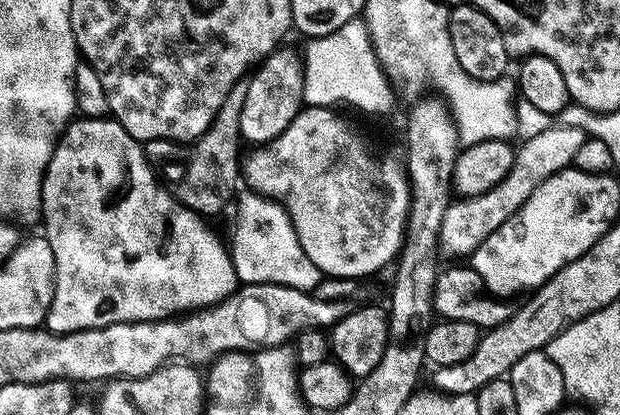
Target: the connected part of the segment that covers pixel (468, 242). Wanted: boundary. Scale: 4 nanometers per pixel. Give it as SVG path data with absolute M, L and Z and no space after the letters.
M551 123L550 127L542 128L536 138L528 138L517 145L514 153L512 170L492 190L479 196L467 196L455 199L444 210L444 222L440 222L438 246L441 255L469 257L486 239L504 222L508 222L528 202L530 195L552 174L563 172L571 167L576 158L576 150L586 140L587 134L582 128L560 126Z

